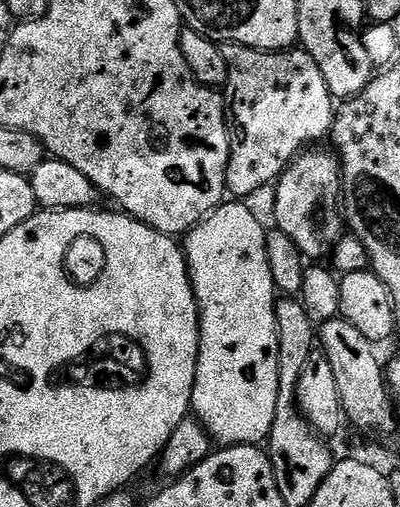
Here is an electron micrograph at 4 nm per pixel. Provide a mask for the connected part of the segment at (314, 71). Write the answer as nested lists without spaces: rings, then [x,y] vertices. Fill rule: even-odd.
[[[227,44],[222,48],[222,53],[228,62],[224,99],[227,107],[226,126],[230,130],[226,191],[234,198],[250,198],[246,196],[261,188],[269,189],[285,172],[291,160],[307,146],[313,145],[310,144],[313,140],[325,141],[329,137],[334,125],[336,101],[329,92],[320,68],[306,51],[261,52],[259,48],[241,48],[239,44]]]

